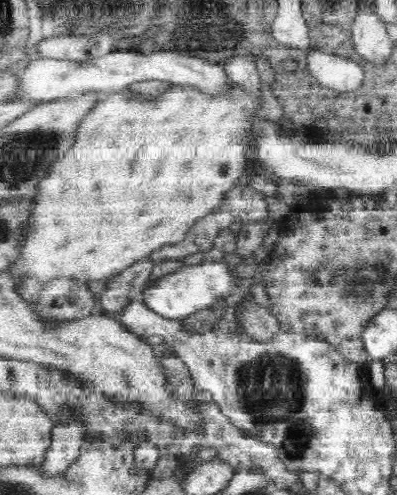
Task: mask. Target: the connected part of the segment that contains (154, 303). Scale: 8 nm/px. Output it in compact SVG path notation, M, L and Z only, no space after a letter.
M217 254L198 265L181 265L174 273L149 284L141 298L145 304L163 318L178 320L202 310L214 310L215 323L210 325L210 333L230 334L232 338L244 337L243 318L246 310L254 309L251 285L245 285L248 279L236 277L232 267L222 261Z

